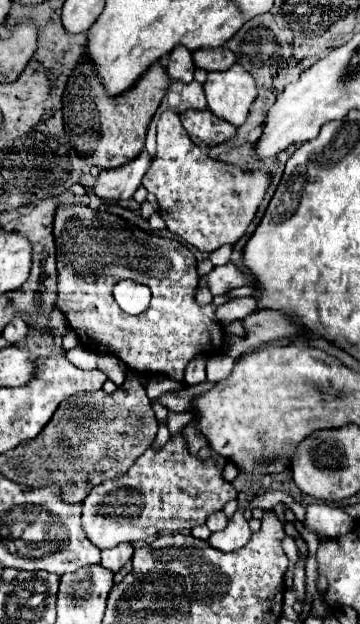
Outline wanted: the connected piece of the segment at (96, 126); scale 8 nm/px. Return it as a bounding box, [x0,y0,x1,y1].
[63,54,171,170]

